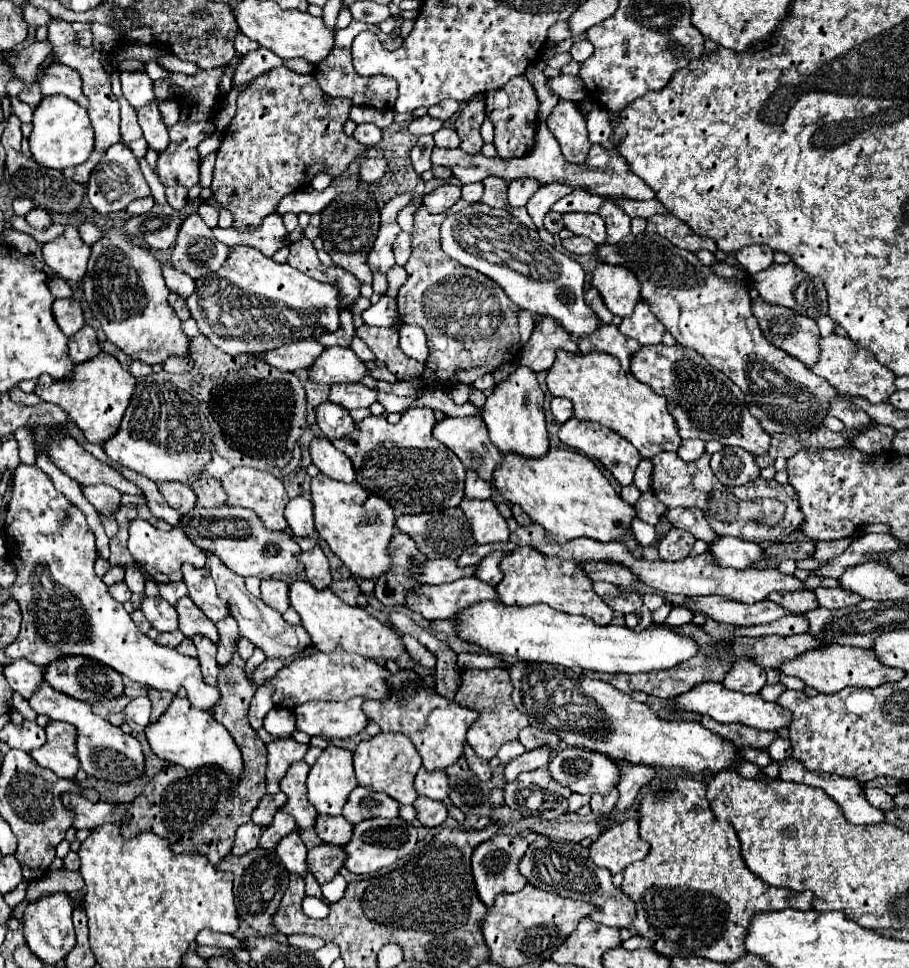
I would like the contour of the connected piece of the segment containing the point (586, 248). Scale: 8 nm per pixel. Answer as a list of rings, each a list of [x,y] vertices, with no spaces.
[[[573,236],[569,240],[563,240],[563,246],[573,254],[593,254],[595,248],[597,248],[597,244],[593,244],[585,236]]]

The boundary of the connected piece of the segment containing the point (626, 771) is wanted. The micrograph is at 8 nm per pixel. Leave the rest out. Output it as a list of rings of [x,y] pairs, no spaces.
[[[617,760],[617,764],[619,764],[619,768],[621,768],[621,782],[619,782],[619,802],[617,802],[617,806],[613,808],[613,812],[609,814],[609,816],[619,816],[619,814],[623,814],[623,812],[627,812],[631,806],[633,806],[633,802],[635,802],[635,798],[637,798],[637,794],[639,794],[639,790],[645,786],[645,784],[649,784],[651,782],[651,778],[655,778],[657,776],[657,772],[653,770],[653,768],[649,768],[649,766],[633,766],[633,764],[629,764],[629,762],[621,762],[621,760]]]

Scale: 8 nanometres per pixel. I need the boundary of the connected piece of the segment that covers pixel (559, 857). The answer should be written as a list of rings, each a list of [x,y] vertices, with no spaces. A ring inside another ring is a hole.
[[[547,836],[537,838],[535,842],[529,844],[529,850],[525,852],[523,860],[519,862],[519,872],[529,880],[539,890],[559,894],[563,898],[571,900],[589,900],[593,902],[599,910],[593,912],[589,918],[593,922],[613,926],[613,928],[631,928],[633,918],[635,918],[635,906],[633,902],[613,886],[611,882],[611,872],[605,868],[599,868],[591,862],[591,858],[583,858],[571,842],[563,840],[551,840]]]

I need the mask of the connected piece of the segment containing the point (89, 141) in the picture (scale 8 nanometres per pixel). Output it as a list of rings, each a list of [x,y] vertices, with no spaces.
[[[63,96],[43,98],[41,104],[33,110],[33,132],[29,136],[29,146],[33,158],[41,166],[55,170],[65,170],[69,166],[77,166],[89,160],[89,154],[95,146],[95,138],[87,110]]]

